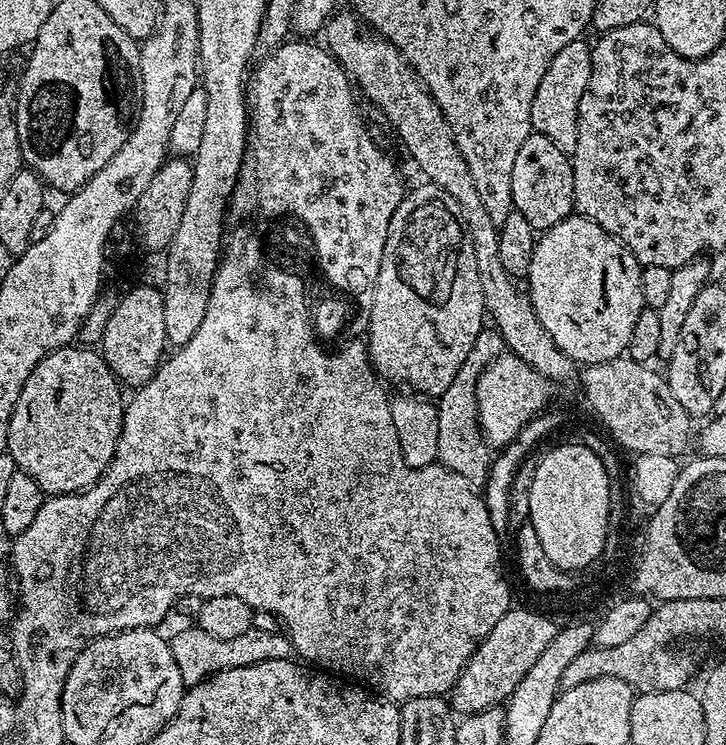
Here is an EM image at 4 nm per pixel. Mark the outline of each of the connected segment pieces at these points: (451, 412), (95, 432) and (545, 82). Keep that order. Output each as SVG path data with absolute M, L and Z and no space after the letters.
M481 330L472 347L472 353L458 370L454 382L450 382L447 390L438 397L436 417L438 418L439 463L473 482L483 481L490 467L490 455L488 456L490 448L480 431L480 421L476 415L476 379L480 377L481 368L497 355L501 348L500 333L496 330Z
M69 346L51 352L49 356L42 358L42 362L38 362L38 366L30 374L30 378L26 378L26 386L22 386L22 394L8 420L7 455L12 456L17 469L26 473L30 478L34 478L34 482L41 492L48 496L62 496L65 492L82 492L85 488L91 488L100 479L100 475L108 469L108 463L112 461L112 455L116 449L116 439L120 437L120 421L124 418L124 408L122 407L122 400L120 404L119 387L121 388L121 385L108 369L108 364L99 351L93 350L91 347Z
M581 38L574 42L566 42L562 50L558 50L554 62L550 62L550 70L542 77L538 86L538 94L534 94L534 106L530 110L532 130L538 134L546 134L556 146L569 154L575 152L578 142L578 102L582 102L582 94L586 90L586 82L590 82L592 69L592 49L589 41Z

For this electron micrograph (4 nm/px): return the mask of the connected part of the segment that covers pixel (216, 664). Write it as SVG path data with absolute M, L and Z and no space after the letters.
M192 626L170 636L170 643L174 663L178 666L178 674L182 674L182 682L185 686L202 682L214 672L254 666L258 662L286 660L294 652L291 640L283 631L271 632L270 629L259 626L248 628L246 634L238 634L238 638L214 638L212 634L206 634L206 630Z

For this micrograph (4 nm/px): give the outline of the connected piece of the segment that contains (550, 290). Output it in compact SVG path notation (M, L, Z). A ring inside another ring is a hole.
M571 214L539 233L528 267L526 295L542 330L562 354L580 366L604 363L627 353L634 322L638 322L638 314L645 308L641 267L632 251L621 240L602 230L598 222L588 216Z

